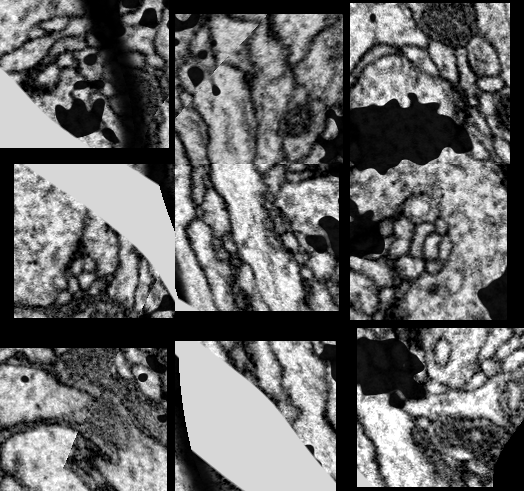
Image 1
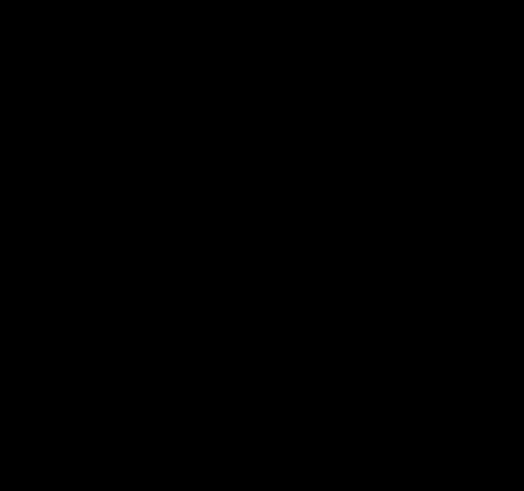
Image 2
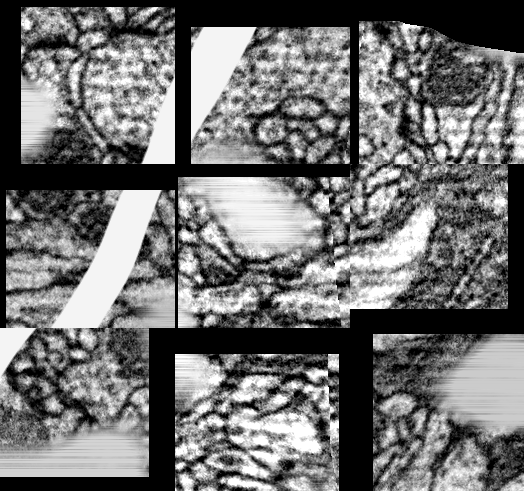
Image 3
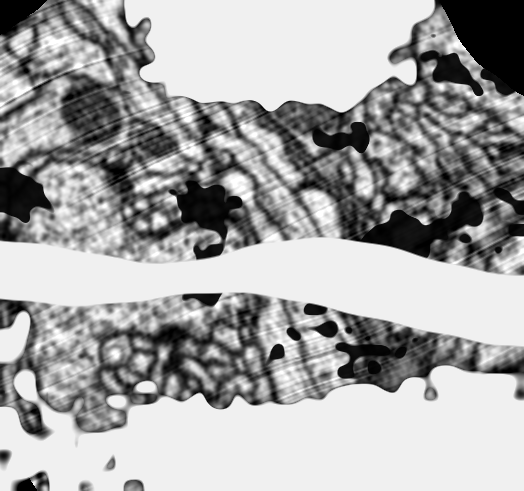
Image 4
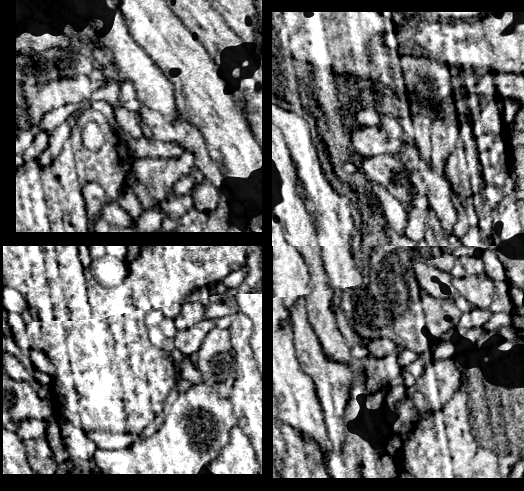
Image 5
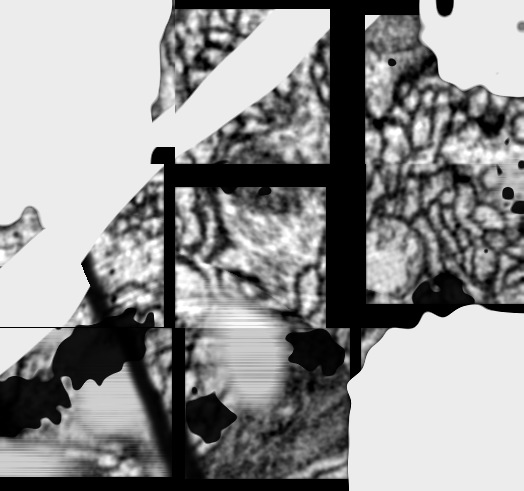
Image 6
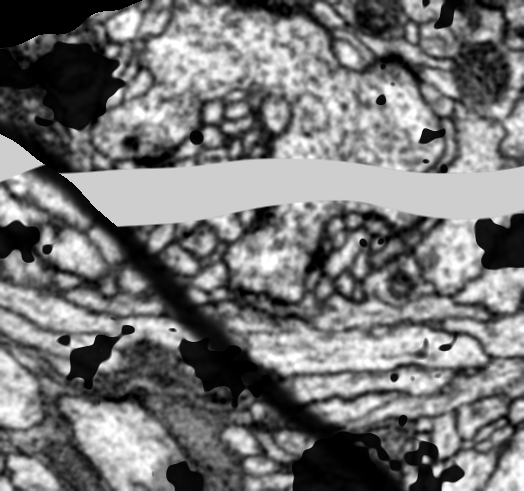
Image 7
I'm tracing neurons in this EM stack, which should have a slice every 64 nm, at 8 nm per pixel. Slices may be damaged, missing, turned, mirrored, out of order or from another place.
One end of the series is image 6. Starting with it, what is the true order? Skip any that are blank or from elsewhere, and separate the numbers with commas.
6, 3, 4, 5, 1, 7

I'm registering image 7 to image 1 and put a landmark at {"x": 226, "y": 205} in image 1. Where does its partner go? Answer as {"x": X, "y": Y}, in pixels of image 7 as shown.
{"x": 288, "y": 367}

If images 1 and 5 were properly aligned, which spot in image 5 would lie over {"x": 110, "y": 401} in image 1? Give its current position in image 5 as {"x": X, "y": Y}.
{"x": 412, "y": 101}

